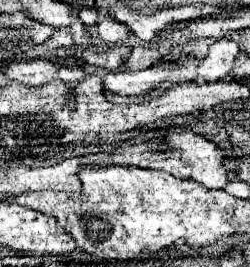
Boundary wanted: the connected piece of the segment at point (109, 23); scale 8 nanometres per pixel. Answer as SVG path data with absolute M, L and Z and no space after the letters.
M105 17L101 23L97 23L97 35L105 43L125 43L131 37L129 29L111 17Z

